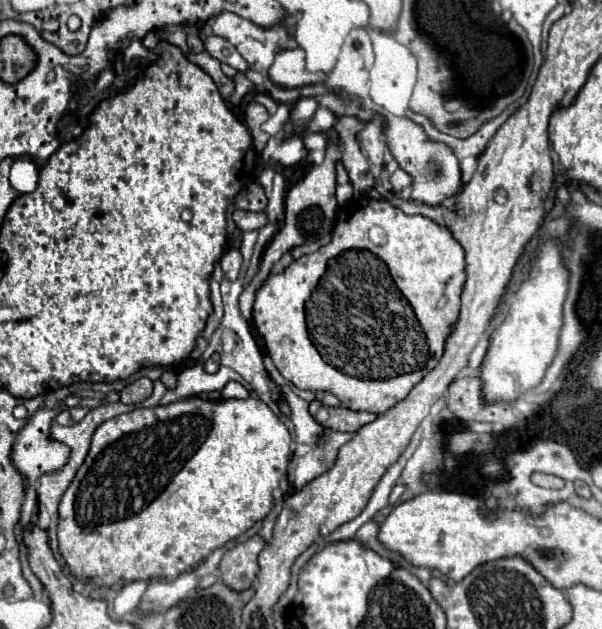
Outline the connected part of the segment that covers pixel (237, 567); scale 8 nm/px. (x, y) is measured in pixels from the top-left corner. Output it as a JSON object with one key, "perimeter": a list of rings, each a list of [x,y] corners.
{"perimeter":[[[253,535],[245,543],[237,543],[231,551],[225,551],[219,563],[219,571],[225,585],[229,585],[235,591],[243,591],[251,587],[259,571],[257,555],[261,553],[263,545],[265,545],[263,537]]]}

